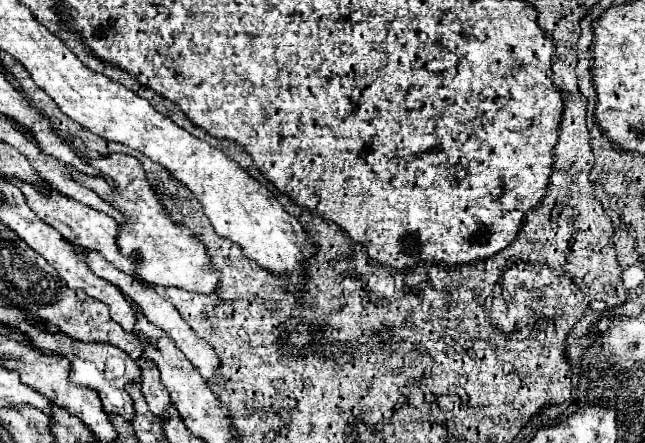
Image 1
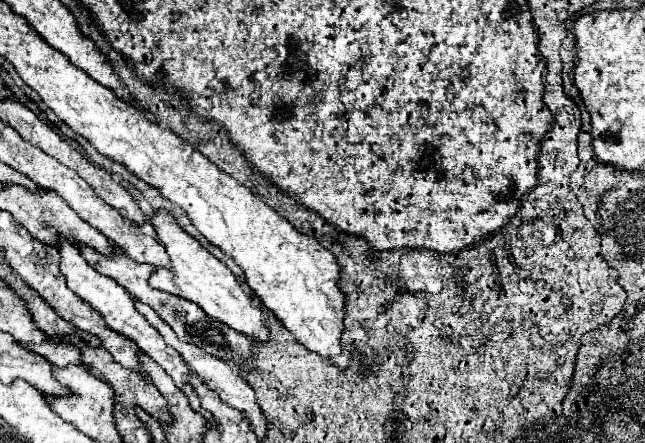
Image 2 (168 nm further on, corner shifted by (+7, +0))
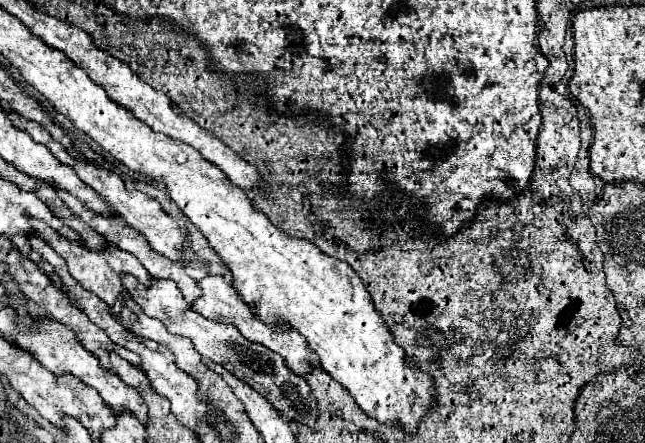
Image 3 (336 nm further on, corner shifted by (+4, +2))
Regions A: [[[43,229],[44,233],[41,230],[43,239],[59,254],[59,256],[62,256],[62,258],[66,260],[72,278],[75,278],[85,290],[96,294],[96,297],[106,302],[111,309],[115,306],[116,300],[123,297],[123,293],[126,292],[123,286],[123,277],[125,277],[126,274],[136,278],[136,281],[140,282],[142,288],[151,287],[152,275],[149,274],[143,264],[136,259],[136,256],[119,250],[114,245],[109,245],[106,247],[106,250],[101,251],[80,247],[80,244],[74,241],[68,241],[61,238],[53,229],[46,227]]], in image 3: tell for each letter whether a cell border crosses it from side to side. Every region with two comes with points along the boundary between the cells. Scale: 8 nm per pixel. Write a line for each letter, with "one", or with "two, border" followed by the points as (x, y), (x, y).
A: one

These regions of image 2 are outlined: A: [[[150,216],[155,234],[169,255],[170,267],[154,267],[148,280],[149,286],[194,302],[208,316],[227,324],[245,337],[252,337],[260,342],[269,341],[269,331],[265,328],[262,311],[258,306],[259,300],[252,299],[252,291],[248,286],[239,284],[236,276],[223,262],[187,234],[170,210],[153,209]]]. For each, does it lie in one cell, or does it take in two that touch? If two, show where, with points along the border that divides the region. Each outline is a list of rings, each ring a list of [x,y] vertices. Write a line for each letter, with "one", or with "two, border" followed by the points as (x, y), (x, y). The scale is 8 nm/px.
A: one

